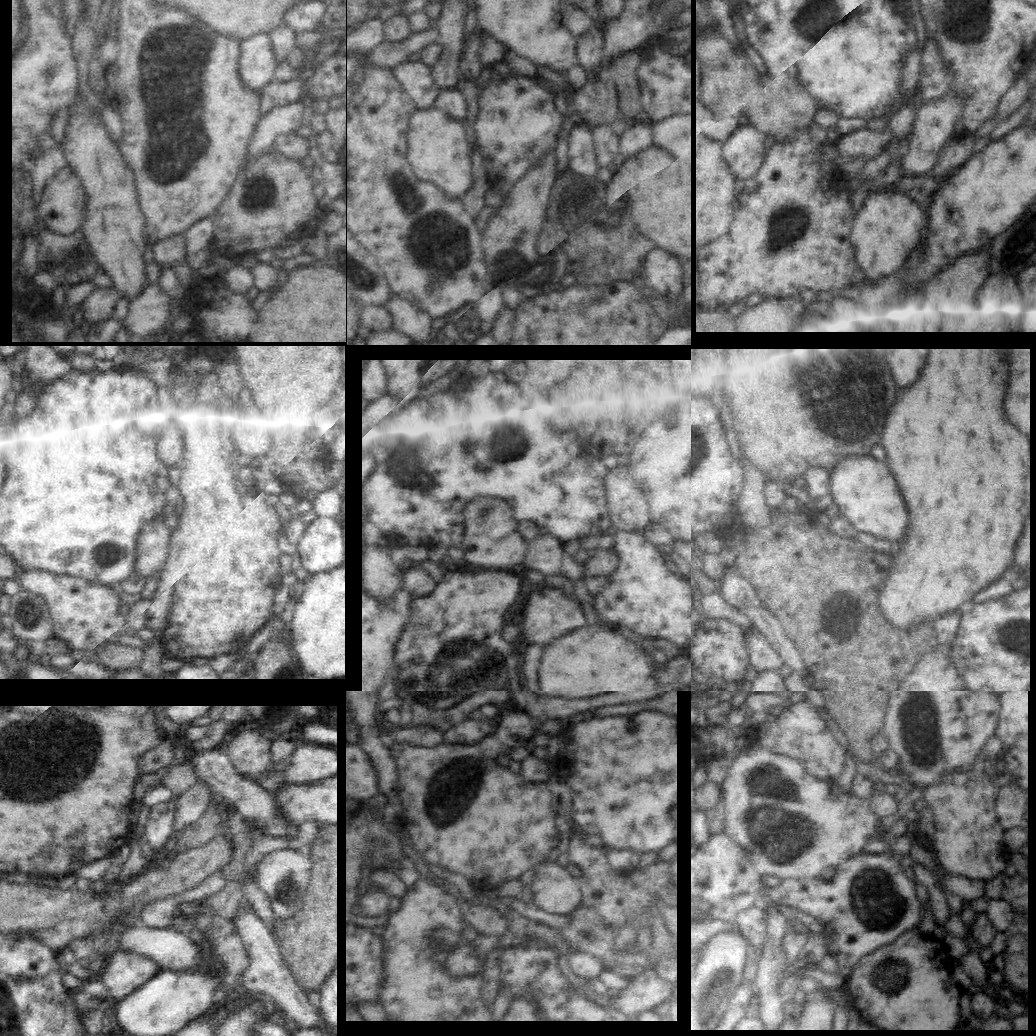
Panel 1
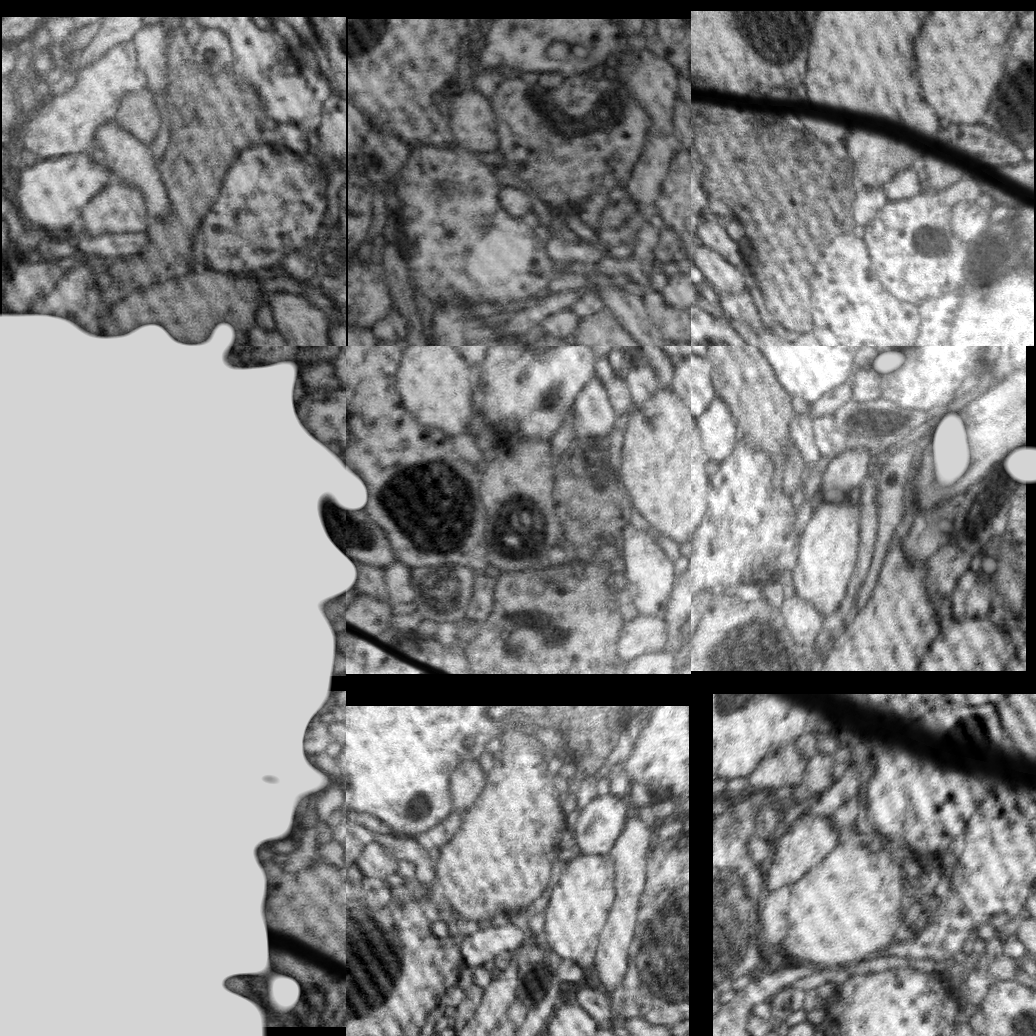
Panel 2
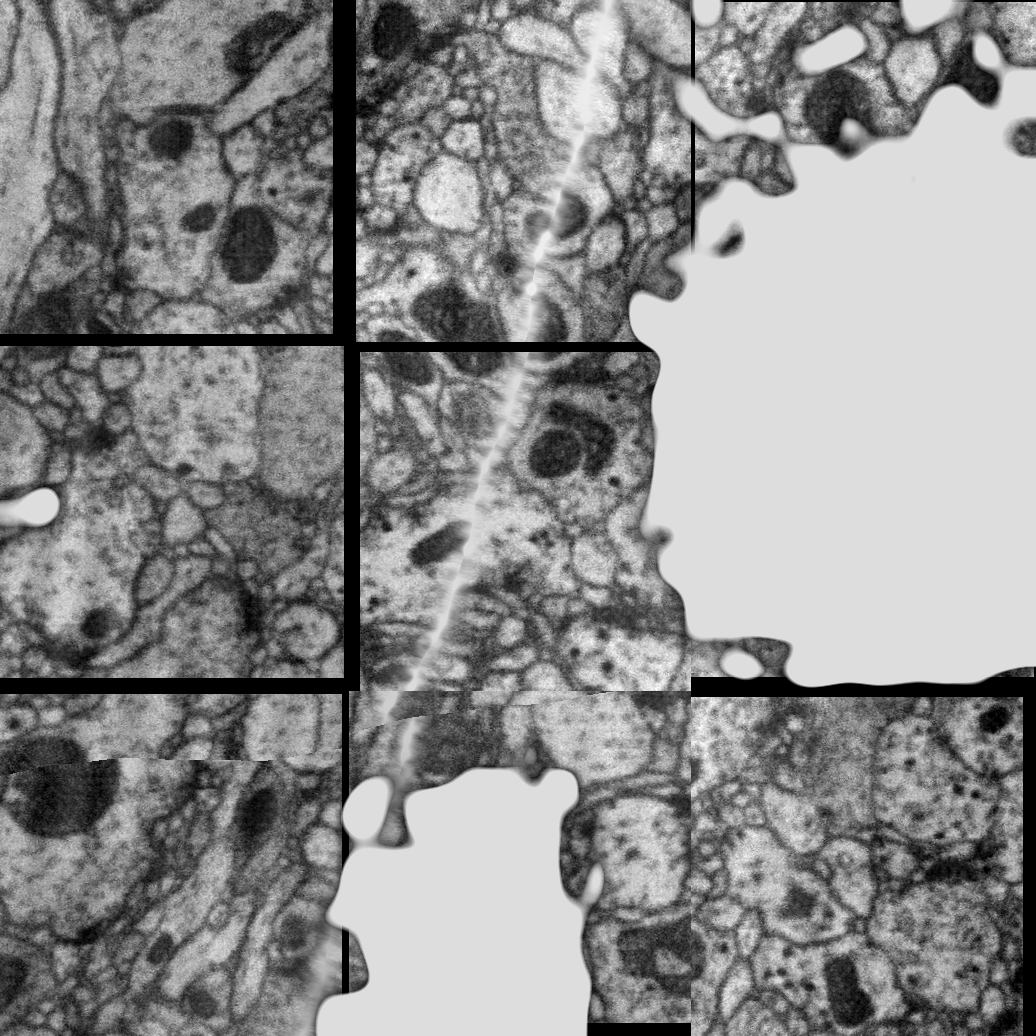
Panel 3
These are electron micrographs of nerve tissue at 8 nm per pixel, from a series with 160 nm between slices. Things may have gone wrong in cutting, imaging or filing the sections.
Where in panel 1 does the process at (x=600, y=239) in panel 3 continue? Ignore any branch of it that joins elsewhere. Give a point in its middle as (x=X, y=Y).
(x=582, y=159)

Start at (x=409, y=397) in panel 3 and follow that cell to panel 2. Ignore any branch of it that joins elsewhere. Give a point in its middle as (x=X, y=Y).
(x=367, y=579)

